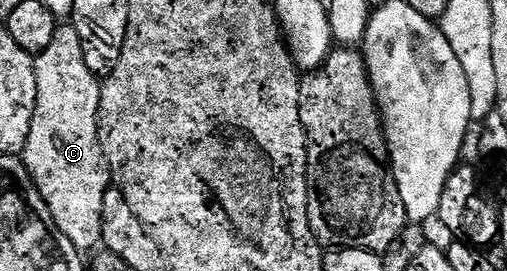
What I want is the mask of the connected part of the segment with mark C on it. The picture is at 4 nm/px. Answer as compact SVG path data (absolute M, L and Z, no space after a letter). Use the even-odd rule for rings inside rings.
M71 25L55 27L51 43L35 55L33 68L37 100L31 121L31 133L27 137L23 152L25 167L31 173L33 184L39 189L43 201L47 201L47 209L51 209L51 217L63 237L67 237L67 241L71 241L71 245L75 245L78 251L89 253L101 243L103 197L111 189L109 163L101 152L101 142L97 136L101 83L98 76L93 75L91 69L87 69L87 61L83 61L83 41L79 41L79 33L75 33Z

